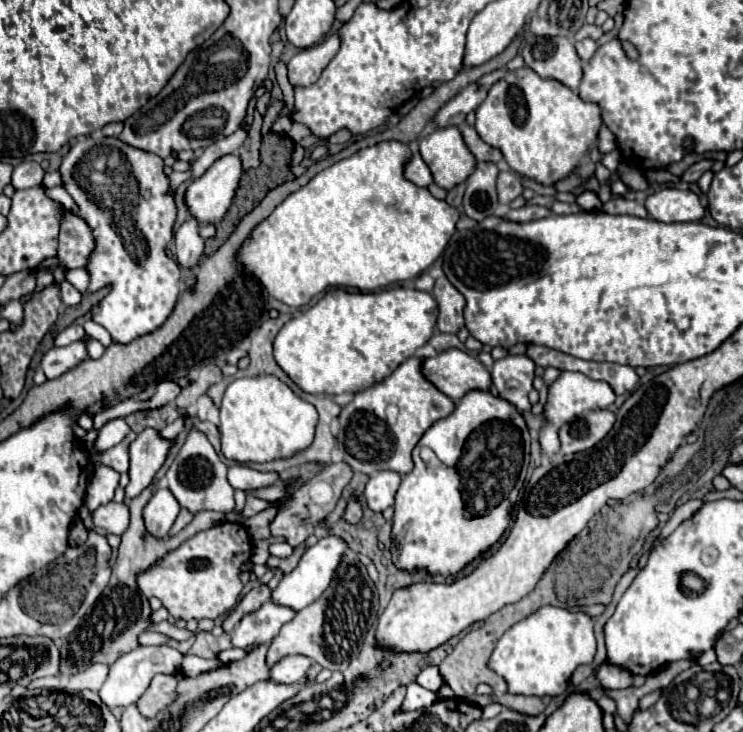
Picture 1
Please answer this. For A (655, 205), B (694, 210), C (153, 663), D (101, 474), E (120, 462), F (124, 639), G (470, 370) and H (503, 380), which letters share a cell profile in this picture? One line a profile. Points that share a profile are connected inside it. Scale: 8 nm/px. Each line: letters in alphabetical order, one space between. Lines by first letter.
A B
C
D
E
F
G
H

